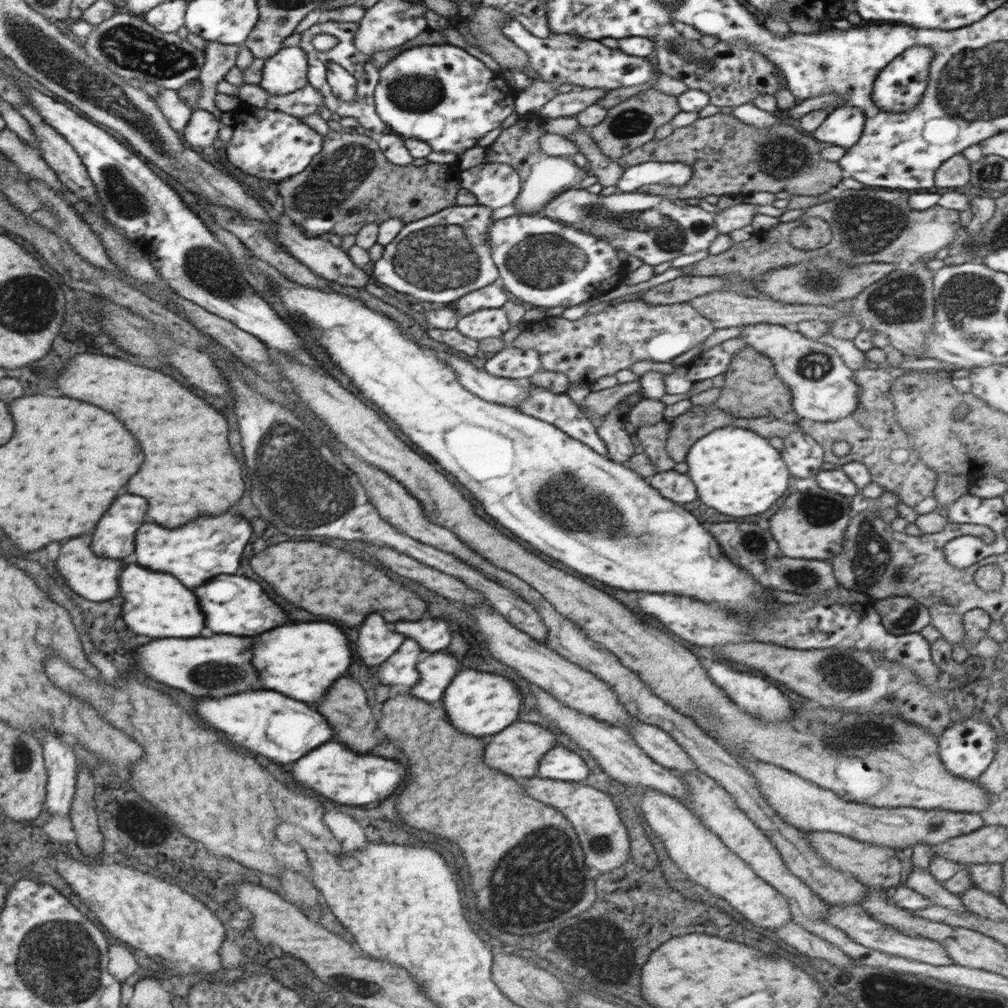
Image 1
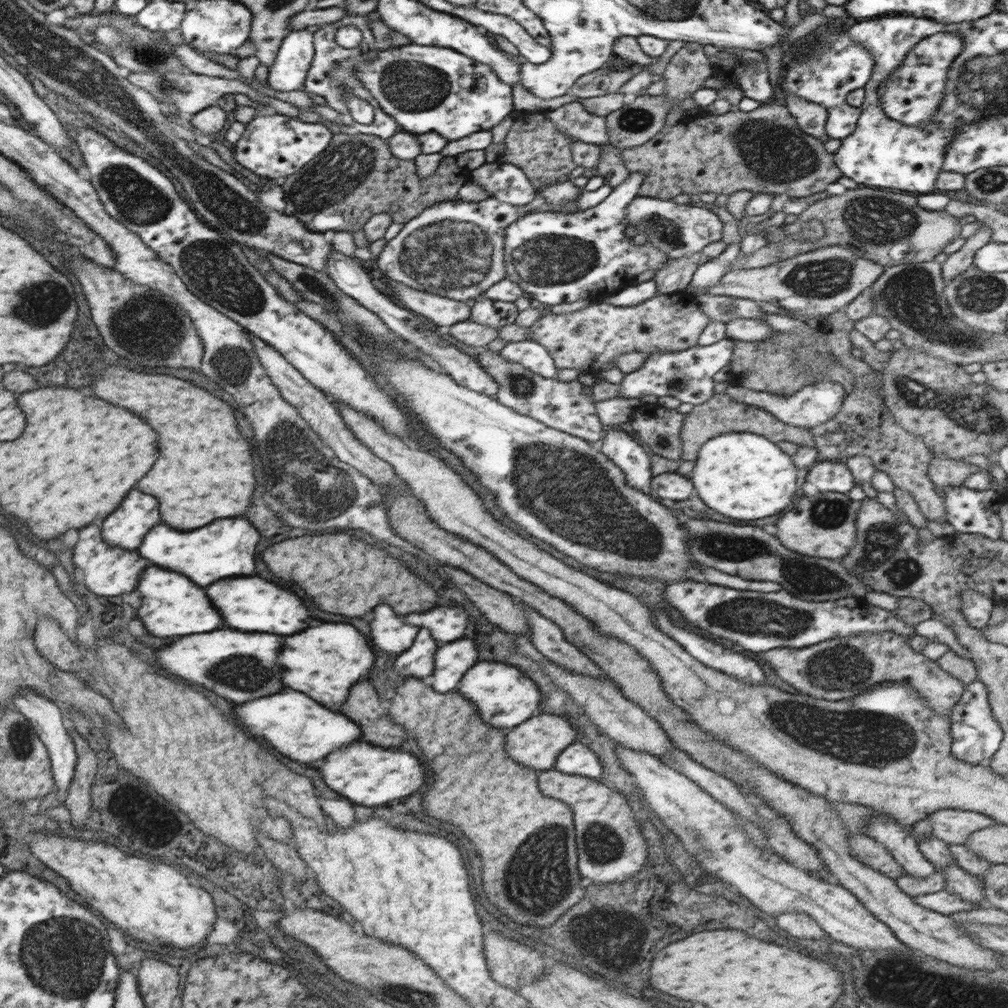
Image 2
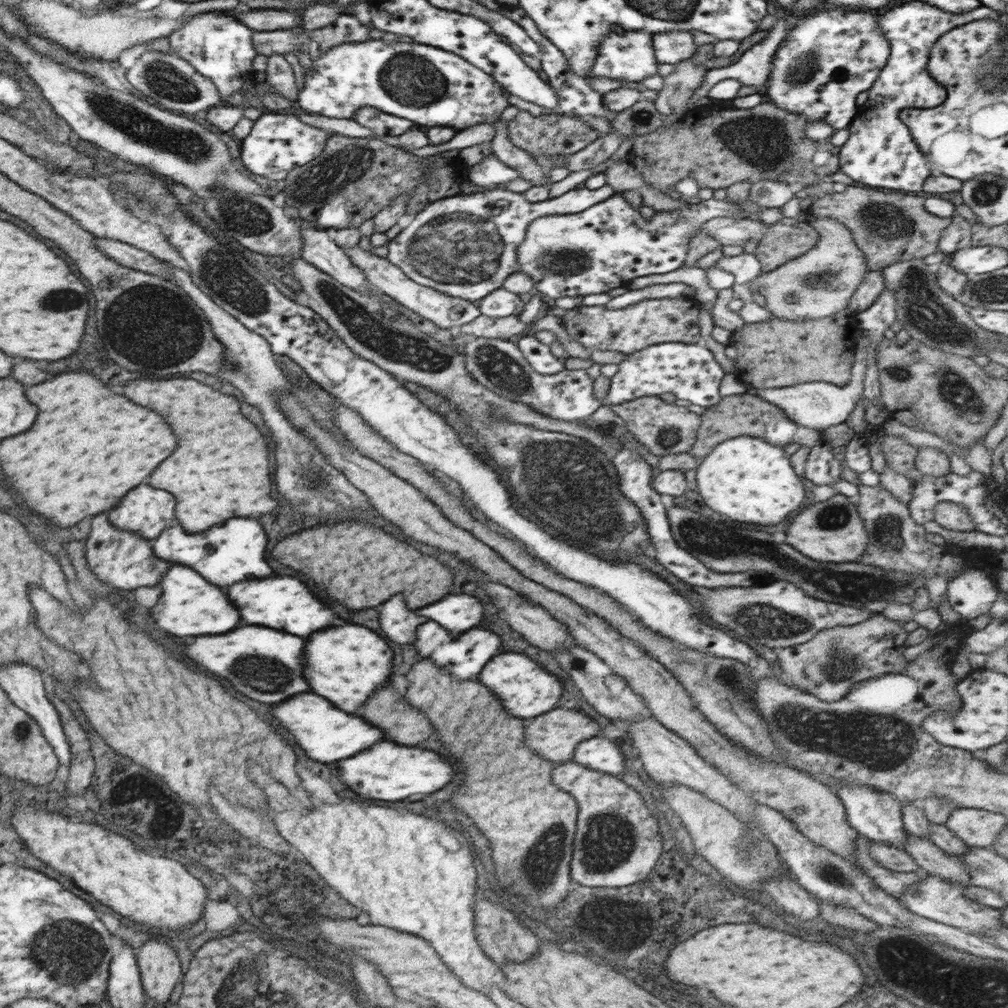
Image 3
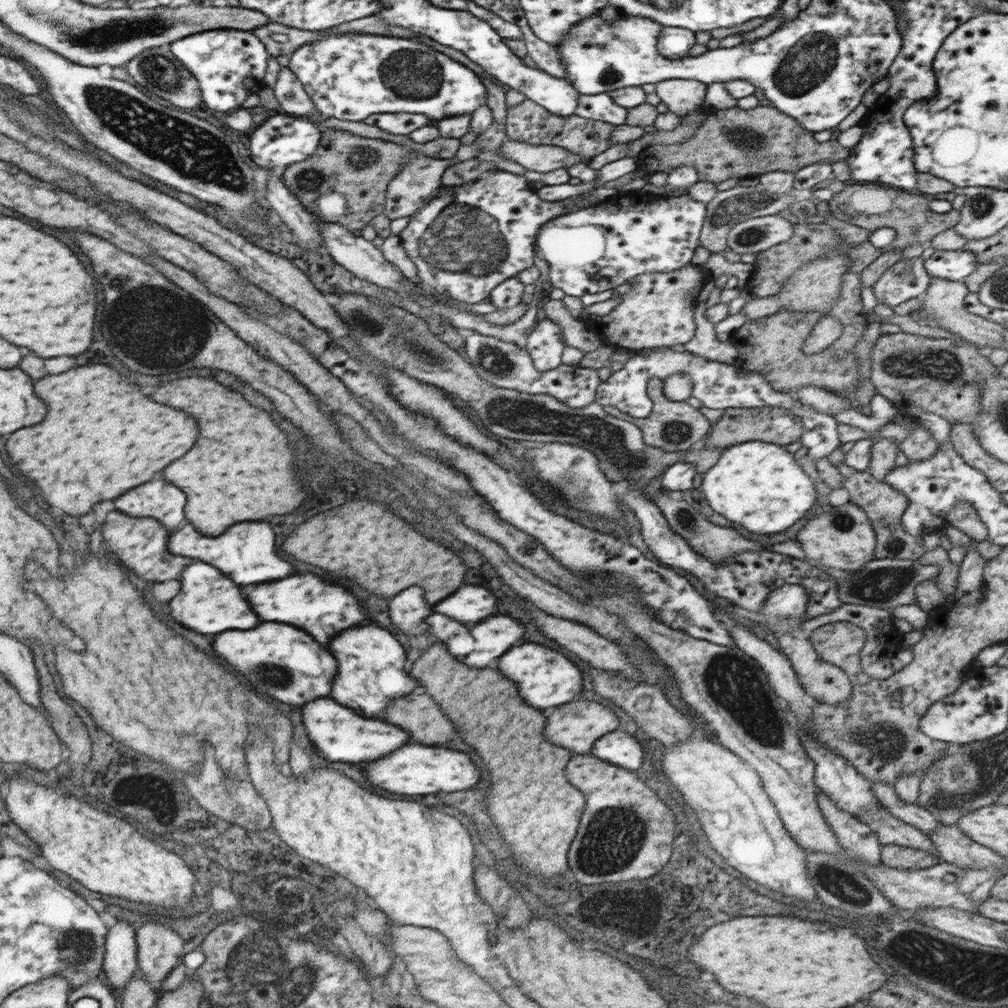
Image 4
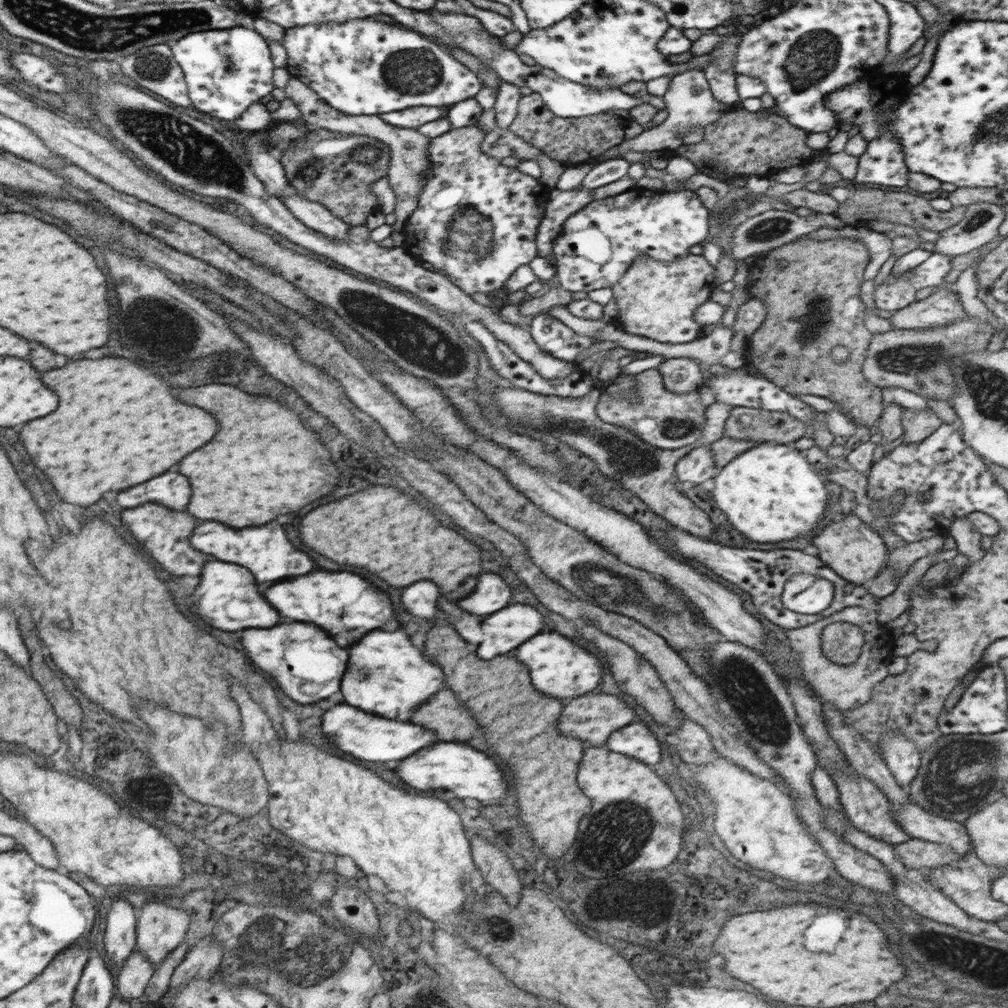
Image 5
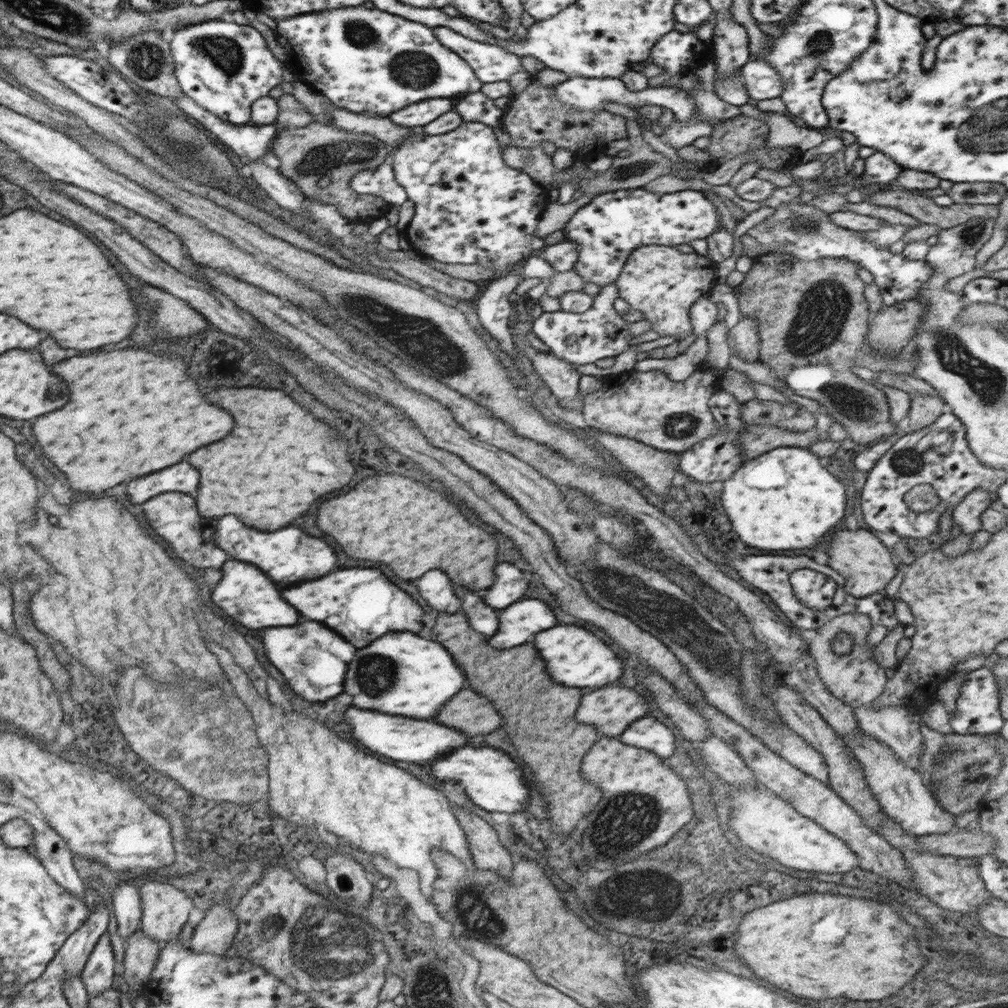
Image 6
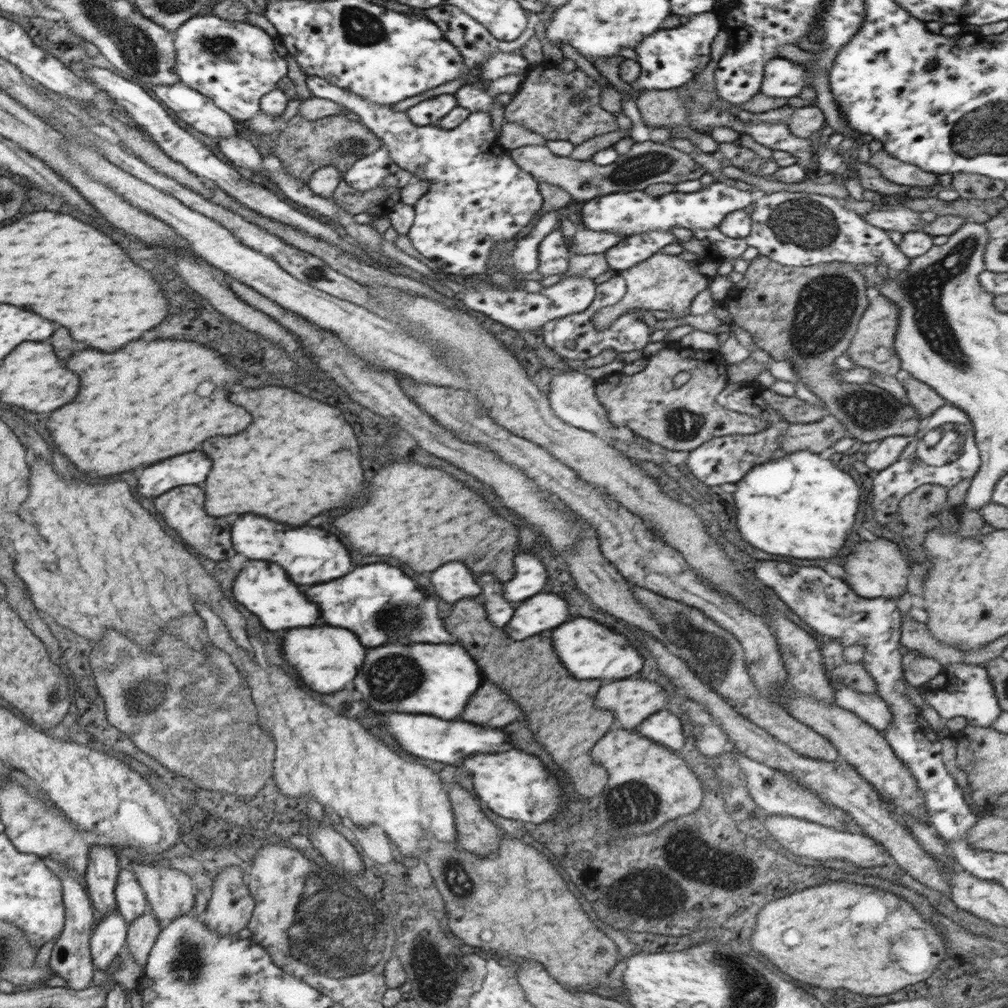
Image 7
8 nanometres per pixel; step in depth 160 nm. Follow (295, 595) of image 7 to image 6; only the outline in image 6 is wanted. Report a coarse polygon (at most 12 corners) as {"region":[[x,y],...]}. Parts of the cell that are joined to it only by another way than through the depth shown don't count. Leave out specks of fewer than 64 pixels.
{"region":[[222,566],[212,604],[244,628],[292,626],[298,614],[256,566]]}

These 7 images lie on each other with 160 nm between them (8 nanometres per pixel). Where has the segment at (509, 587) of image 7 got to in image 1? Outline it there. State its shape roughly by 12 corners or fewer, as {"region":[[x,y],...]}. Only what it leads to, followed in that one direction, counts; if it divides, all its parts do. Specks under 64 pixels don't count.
{"region":[[427,616],[395,622],[393,629],[413,638],[426,654],[445,650],[448,623]]}

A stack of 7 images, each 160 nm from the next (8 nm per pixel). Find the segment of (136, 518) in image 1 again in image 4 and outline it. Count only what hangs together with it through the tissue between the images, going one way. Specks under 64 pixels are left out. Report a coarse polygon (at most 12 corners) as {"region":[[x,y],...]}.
{"region":[[152,480],[116,500],[128,516],[168,530],[184,520],[186,494]]}

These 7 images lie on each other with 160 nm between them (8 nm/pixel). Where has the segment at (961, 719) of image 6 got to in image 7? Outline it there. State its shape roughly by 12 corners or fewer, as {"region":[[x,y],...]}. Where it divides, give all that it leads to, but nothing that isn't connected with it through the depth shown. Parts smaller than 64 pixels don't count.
{"region":[[949,664],[920,690],[944,721],[992,727],[1003,711],[985,667]]}

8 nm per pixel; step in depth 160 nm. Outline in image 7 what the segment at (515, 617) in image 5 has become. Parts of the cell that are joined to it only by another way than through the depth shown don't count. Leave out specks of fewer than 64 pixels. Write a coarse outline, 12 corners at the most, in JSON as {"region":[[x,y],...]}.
{"region":[[540,592],[521,601],[502,629],[520,641],[570,618],[566,600]]}

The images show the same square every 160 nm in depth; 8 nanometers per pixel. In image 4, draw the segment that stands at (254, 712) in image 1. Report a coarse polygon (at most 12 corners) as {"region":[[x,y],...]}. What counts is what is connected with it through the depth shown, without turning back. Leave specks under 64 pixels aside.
{"region":[[330,698],[302,705],[307,738],[330,762],[370,762],[410,740]]}

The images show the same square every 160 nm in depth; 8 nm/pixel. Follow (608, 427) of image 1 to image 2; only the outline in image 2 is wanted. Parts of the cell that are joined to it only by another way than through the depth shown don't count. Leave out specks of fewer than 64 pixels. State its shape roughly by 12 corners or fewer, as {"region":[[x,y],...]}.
{"region":[[607,428],[600,449],[634,488],[651,490],[644,448],[625,431]]}

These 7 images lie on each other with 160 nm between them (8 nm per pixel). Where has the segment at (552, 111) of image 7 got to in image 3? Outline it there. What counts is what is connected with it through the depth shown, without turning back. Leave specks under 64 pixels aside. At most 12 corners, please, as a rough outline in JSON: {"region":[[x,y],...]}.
{"region":[[520,110],[514,146],[533,157],[570,156],[602,136],[574,116]]}

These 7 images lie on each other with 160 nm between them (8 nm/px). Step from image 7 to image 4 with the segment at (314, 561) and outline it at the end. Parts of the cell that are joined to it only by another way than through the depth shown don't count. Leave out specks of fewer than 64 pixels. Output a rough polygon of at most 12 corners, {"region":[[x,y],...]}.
{"region":[[238,522],[218,538],[192,524],[172,554],[202,558],[236,584],[292,574],[266,522]]}

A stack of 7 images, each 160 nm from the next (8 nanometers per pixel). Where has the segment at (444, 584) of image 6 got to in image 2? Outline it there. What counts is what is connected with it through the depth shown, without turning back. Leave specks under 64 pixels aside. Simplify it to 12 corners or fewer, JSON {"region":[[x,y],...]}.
{"region":[[386,604],[370,622],[374,648],[400,654],[420,627],[406,624]]}

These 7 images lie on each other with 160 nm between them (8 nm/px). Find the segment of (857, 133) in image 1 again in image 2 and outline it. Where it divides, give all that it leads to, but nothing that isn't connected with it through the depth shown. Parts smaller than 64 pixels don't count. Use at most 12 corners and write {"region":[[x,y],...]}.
{"region":[[832,28],[807,44],[779,81],[828,113],[826,138],[854,132],[845,97],[872,76],[872,55]]}

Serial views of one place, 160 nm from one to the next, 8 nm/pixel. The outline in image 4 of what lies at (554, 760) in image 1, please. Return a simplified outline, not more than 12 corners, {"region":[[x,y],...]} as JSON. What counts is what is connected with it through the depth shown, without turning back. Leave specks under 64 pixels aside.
{"region":[[626,731],[605,734],[590,754],[626,770],[644,762],[645,748]]}

